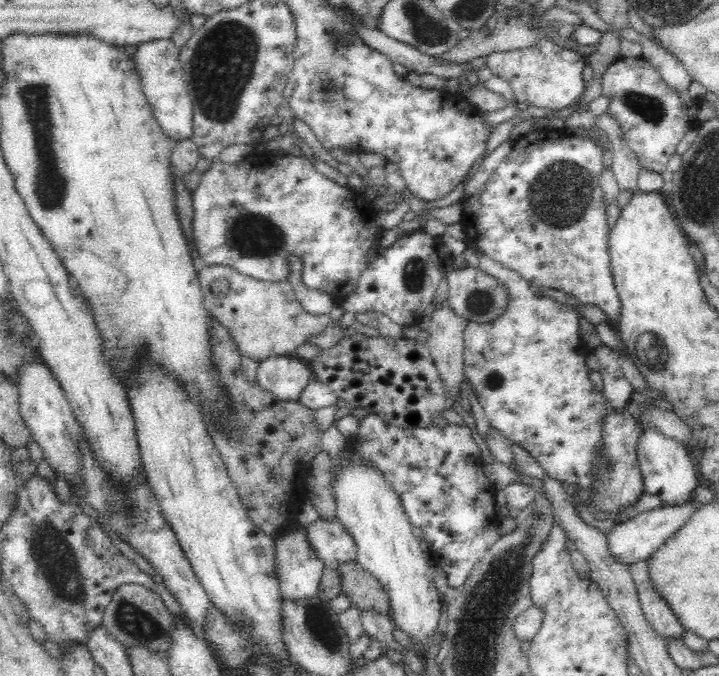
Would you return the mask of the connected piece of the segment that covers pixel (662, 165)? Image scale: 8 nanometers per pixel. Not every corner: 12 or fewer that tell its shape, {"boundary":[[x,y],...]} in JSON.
{"boundary":[[646,59],[602,76],[641,168],[666,171],[698,104]]}

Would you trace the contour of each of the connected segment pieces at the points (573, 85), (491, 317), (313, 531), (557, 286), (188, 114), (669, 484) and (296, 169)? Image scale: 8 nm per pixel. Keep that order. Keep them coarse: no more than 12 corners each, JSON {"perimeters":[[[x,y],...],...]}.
{"perimeters":[[[544,38],[492,52],[486,65],[517,102],[576,105],[583,55]],[[480,267],[445,275],[459,317],[490,323],[506,312],[508,289]],[[334,518],[305,527],[316,556],[333,570],[356,556],[350,533]],[[546,127],[461,208],[531,288],[622,305],[589,136]],[[138,44],[142,90],[163,134],[193,138],[180,47]],[[642,424],[635,451],[644,491],[694,501],[686,446]],[[300,153],[215,160],[206,266],[342,302],[384,229]]]}

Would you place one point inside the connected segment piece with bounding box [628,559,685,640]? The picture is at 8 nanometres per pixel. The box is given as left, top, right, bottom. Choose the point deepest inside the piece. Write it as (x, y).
(658, 612)

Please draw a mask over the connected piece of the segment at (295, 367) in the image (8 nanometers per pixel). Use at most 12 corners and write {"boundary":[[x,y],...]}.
{"boundary":[[302,358],[258,362],[255,384],[278,400],[297,401],[313,378]]}

